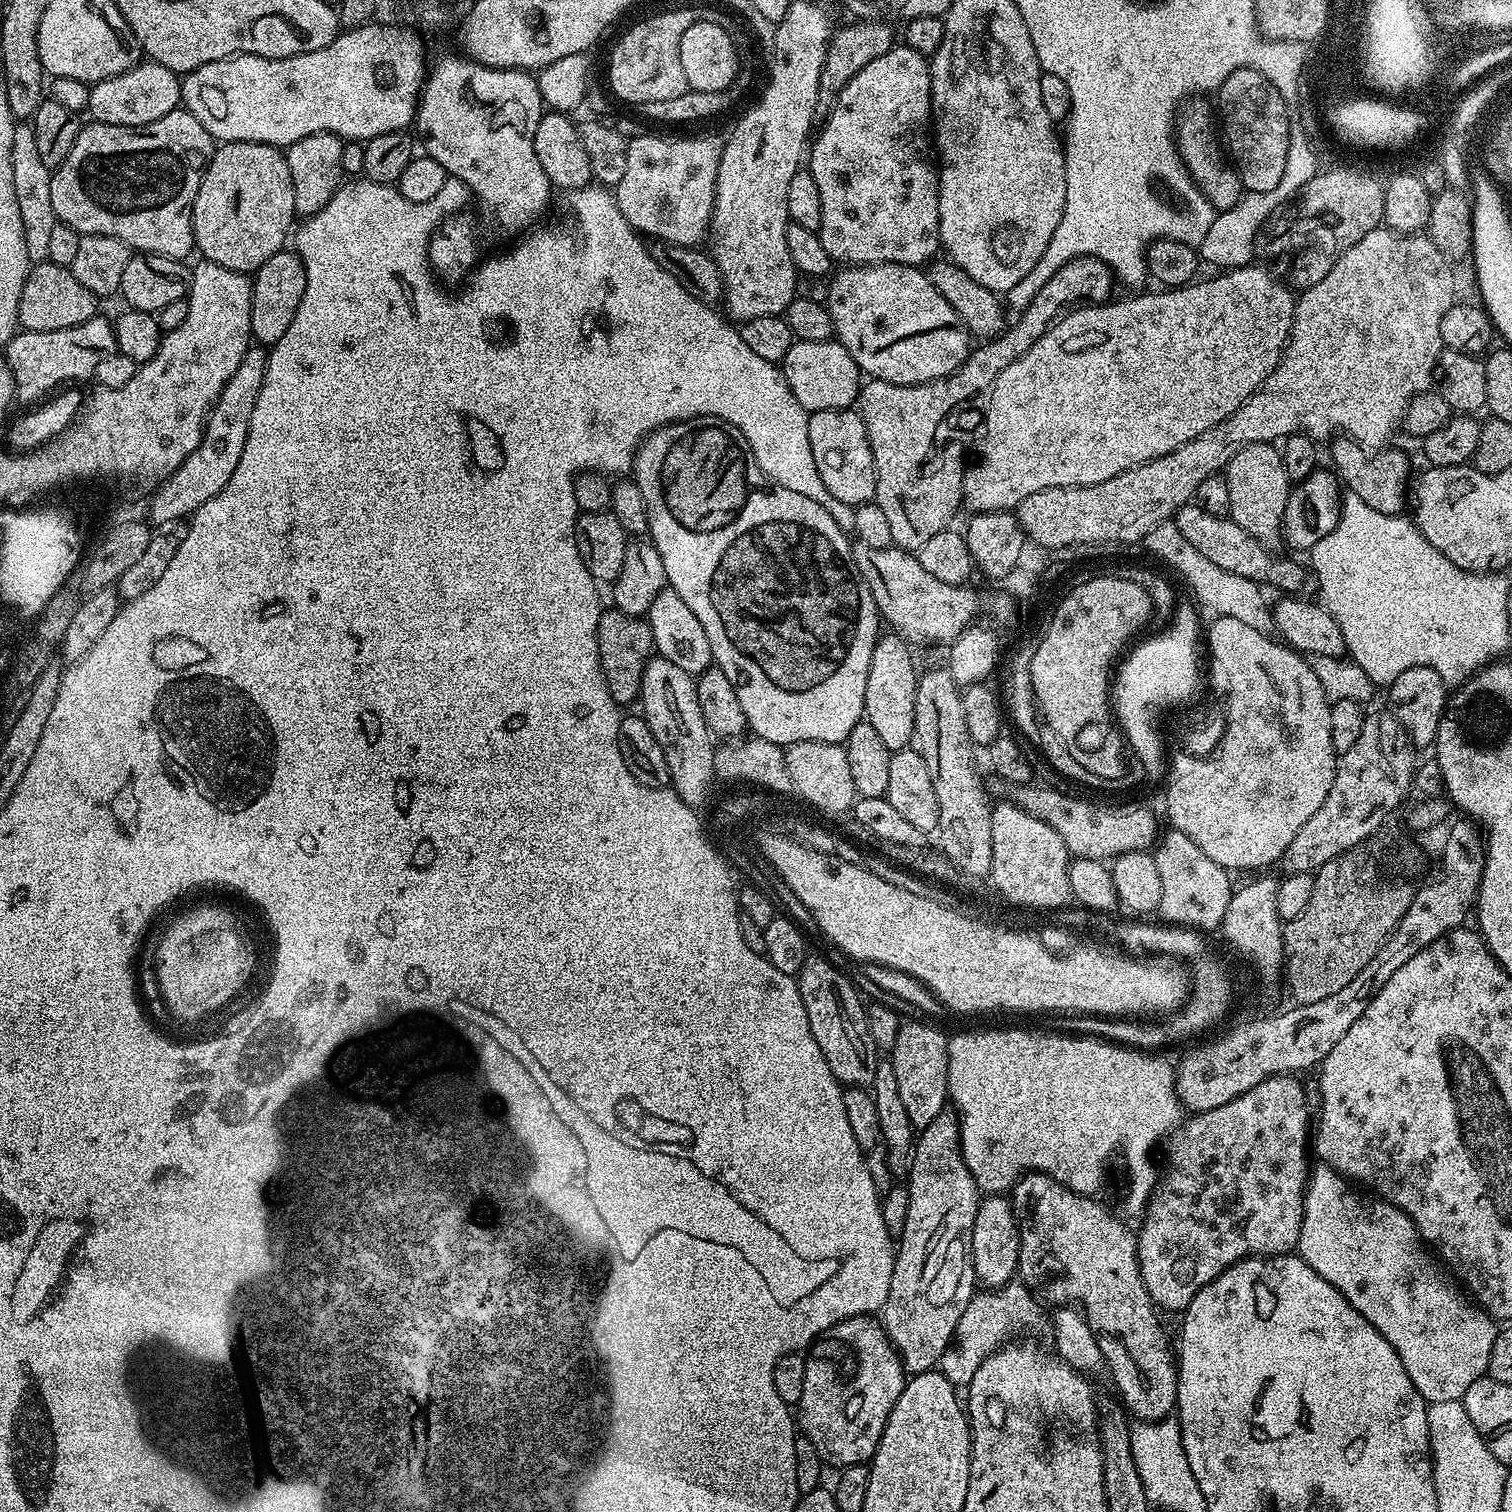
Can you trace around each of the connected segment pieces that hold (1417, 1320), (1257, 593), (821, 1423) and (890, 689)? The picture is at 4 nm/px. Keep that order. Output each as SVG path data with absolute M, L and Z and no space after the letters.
M1323 1162L1317 1163L1317 1165L1317 1168L1315 1165L1309 1171L1308 1182L1304 1189L1304 1217L1298 1245L1300 1259L1305 1260L1322 1278L1326 1278L1326 1282L1333 1284L1347 1298L1350 1306L1354 1306L1354 1310L1361 1312L1366 1318L1366 1322L1370 1322L1370 1326L1374 1326L1374 1330L1378 1330L1382 1334L1382 1338L1386 1338L1386 1342L1390 1342L1390 1346L1394 1346L1394 1350L1398 1350L1398 1358L1402 1358L1402 1366L1406 1366L1406 1374L1410 1374L1410 1382L1414 1382L1418 1394L1422 1394L1422 1398L1428 1404L1463 1400L1466 1390L1470 1390L1472 1383L1478 1382L1478 1378L1482 1378L1487 1373L1490 1350L1494 1350L1494 1338L1498 1331L1497 1321L1493 1320L1479 1304L1465 1295L1461 1285L1446 1271L1445 1265L1426 1247L1420 1238L1420 1231L1401 1208L1394 1206L1389 1200L1379 1199L1372 1194L1363 1196L1360 1192L1352 1192L1353 1185L1340 1173Z
M1165 522L1157 528L1150 529L1144 536L1142 544L1158 559L1165 560L1192 587L1192 592L1196 595L1195 603L1204 612L1208 611L1209 617L1238 618L1238 622L1243 622L1244 625L1251 626L1259 632L1273 631L1273 609L1270 607L1270 600L1268 602L1264 597L1265 589L1257 581L1242 578L1238 574L1230 574L1230 570L1214 566L1210 558L1198 554L1198 550L1194 550L1194 546L1190 546L1190 542L1182 538L1182 530L1178 530L1175 522Z
M875 1315L855 1316L849 1320L844 1320L841 1324L836 1324L830 1331L824 1333L823 1336L819 1337L819 1339L807 1349L804 1361L806 1362L806 1383L802 1386L802 1398L798 1405L799 1431L814 1444L823 1463L828 1466L833 1464L833 1469L839 1470L842 1468L849 1468L855 1464L868 1464L872 1459L872 1455L876 1452L878 1442L882 1438L882 1430L890 1418L890 1410L894 1410L894 1402L898 1402L898 1394L902 1394L902 1390L906 1383L904 1362L900 1359L900 1354L892 1344L892 1339L889 1338L883 1323L881 1323Z
M895 634L881 635L870 658L870 674L866 678L866 698L863 719L882 738L893 753L912 744L914 734L914 706L916 705L916 682L918 671L912 661L913 649L907 640Z

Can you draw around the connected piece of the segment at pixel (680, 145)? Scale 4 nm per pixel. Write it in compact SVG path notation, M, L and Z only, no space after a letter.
M636 136L628 140L626 150L626 170L622 174L622 182L614 186L614 195L618 210L622 210L622 218L630 222L630 226L645 237L652 236L653 241L664 240L668 244L677 244L691 248L699 245L700 239L707 237L710 232L712 222L712 207L714 206L714 194L716 193L716 179L718 178L718 166L720 165L720 155L724 149L721 137L716 136L696 136L693 140L679 140L676 136Z

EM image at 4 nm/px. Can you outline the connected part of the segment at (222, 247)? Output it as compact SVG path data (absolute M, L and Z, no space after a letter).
M234 140L224 142L213 151L211 160L204 170L203 176L200 177L200 185L198 186L198 194L192 203L192 229L194 230L194 242L196 243L195 251L201 252L199 255L205 260L214 262L218 266L226 266L226 270L234 270L241 274L255 273L257 268L261 268L263 264L270 258L274 258L274 254L278 254L285 247L284 244L289 243L290 233L293 231L294 223L292 219L297 219L298 213L294 206L294 182L290 178L290 166L288 165L288 157L281 149L271 144L255 144L254 142L246 142L245 140Z

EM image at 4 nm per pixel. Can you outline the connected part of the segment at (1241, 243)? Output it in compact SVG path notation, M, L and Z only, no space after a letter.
M1282 177L1278 181L1278 186L1274 190L1266 192L1246 192L1240 200L1232 207L1219 211L1214 222L1207 231L1206 238L1199 245L1201 259L1208 263L1218 266L1220 270L1231 270L1236 267L1245 267L1255 253L1256 238L1265 222L1281 206L1289 203L1290 193L1293 191L1288 185L1288 179Z

